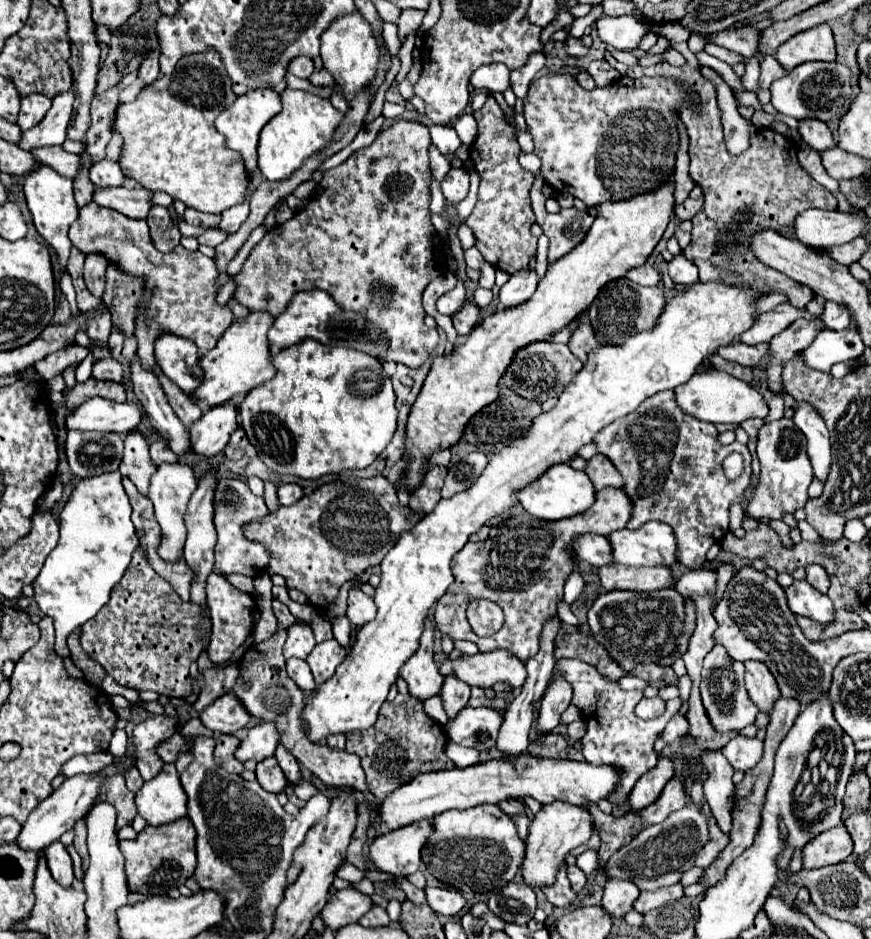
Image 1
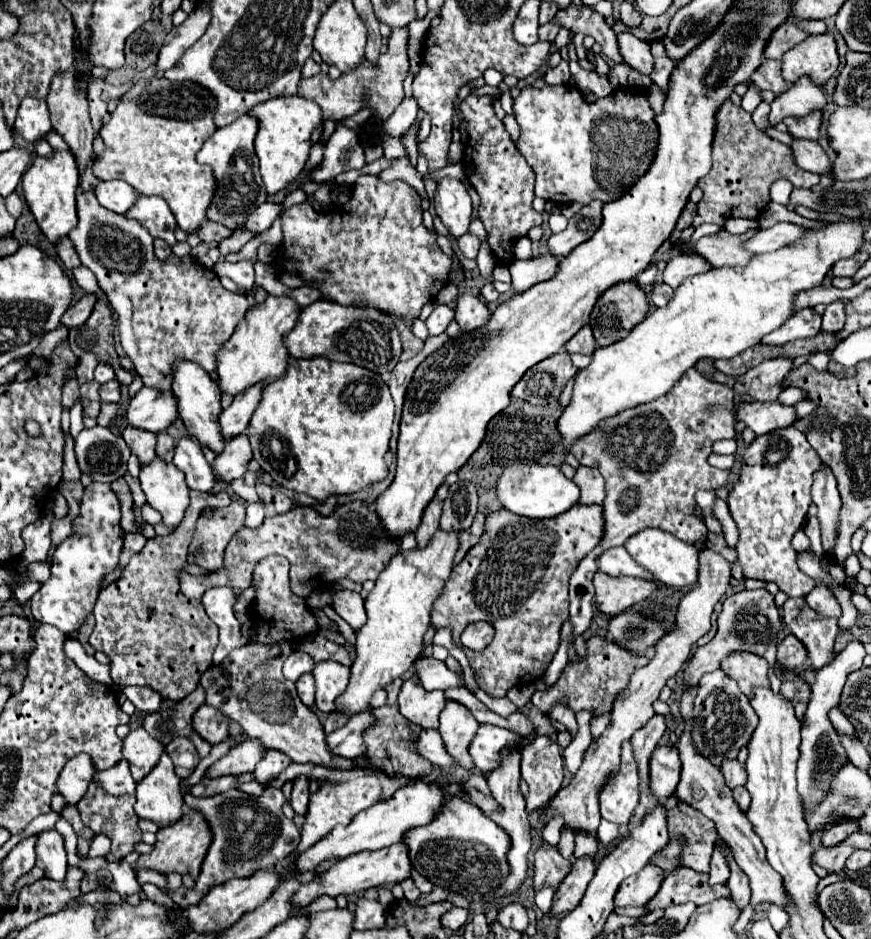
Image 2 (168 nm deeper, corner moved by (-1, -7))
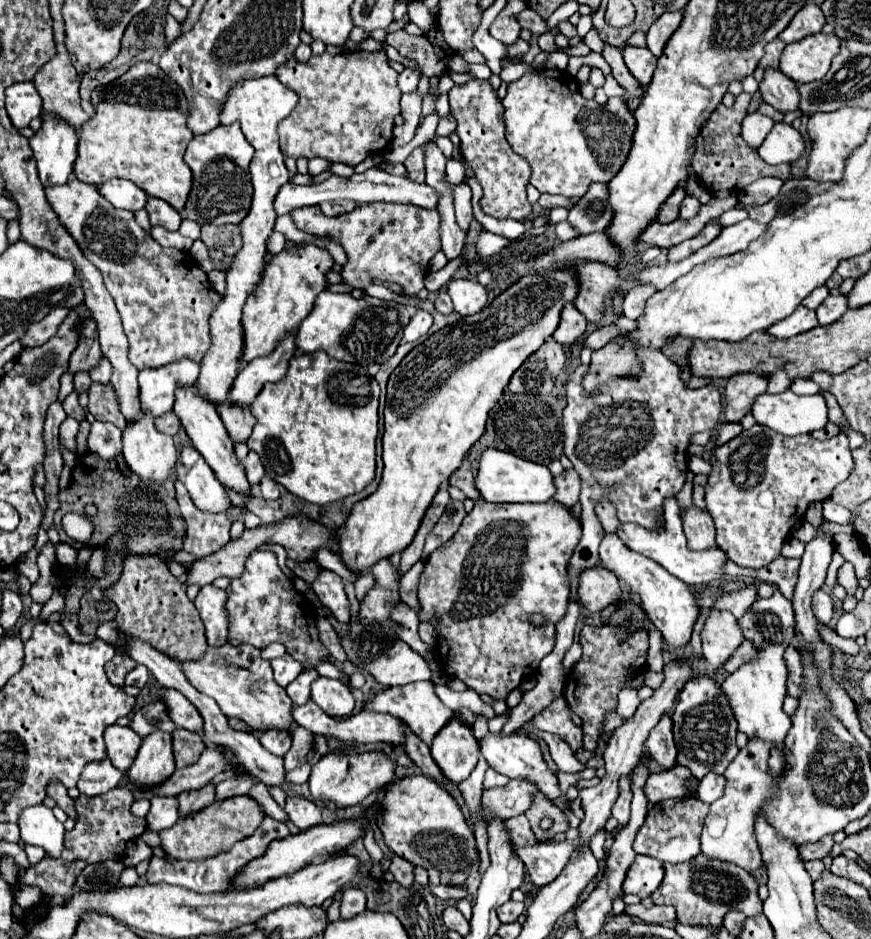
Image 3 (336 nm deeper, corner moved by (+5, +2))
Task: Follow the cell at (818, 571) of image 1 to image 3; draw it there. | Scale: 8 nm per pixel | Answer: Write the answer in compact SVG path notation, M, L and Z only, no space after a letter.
M823 589L813 593L813 613L821 623L829 623L833 619L833 599Z

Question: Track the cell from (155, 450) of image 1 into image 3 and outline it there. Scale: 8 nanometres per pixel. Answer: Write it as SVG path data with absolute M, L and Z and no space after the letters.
M169 411L169 413L165 413L165 417L157 417L155 419L155 427L161 429L161 433L165 433L165 435L175 437L177 431L179 431L179 427L181 427L181 423L179 423L177 415Z

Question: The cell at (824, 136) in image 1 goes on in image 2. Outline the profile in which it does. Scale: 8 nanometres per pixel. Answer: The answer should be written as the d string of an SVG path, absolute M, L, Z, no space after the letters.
M813 110L807 116L799 116L799 118L785 118L783 122L787 124L791 136L795 138L809 138L809 140L819 138L819 126L821 126L819 110Z

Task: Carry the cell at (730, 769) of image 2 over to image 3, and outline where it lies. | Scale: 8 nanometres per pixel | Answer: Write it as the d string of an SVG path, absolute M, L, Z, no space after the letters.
M707 773L701 781L699 781L699 789L697 789L697 797L705 803L713 803L717 797L721 797L725 787L725 775L717 775L717 773Z

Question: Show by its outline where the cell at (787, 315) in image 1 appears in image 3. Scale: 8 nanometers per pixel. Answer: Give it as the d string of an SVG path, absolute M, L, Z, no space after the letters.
M799 305L799 307L795 309L795 313L791 313L787 319L773 323L773 325L767 329L767 333L773 335L773 337L779 337L779 339L789 339L789 337L793 337L793 335L797 335L797 333L805 333L805 331L817 327L817 325L819 325L819 323L817 323L815 311Z

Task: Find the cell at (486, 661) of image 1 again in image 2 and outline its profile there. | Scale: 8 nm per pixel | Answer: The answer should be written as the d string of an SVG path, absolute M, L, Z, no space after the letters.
M417 658L415 660L415 676L423 684L427 692L431 690L445 690L451 686L459 686L459 676L451 672L445 662L435 658Z

